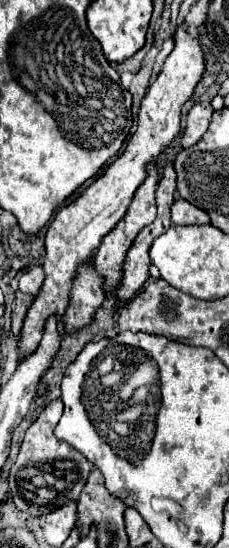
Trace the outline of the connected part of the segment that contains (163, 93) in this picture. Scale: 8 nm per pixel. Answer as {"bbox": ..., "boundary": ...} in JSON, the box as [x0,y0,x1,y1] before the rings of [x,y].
{"bbox":[19,26,205,358],"boundary":[[[179,26],[175,32],[175,48],[167,56],[161,74],[149,86],[143,98],[137,130],[133,138],[129,140],[125,152],[117,160],[113,160],[107,166],[107,170],[91,186],[87,186],[73,202],[59,208],[59,212],[55,214],[47,230],[47,236],[45,236],[47,256],[43,262],[45,282],[23,320],[21,338],[19,338],[19,358],[25,358],[31,352],[35,352],[43,336],[45,320],[49,316],[57,316],[57,330],[59,330],[59,336],[63,336],[65,330],[63,330],[61,316],[67,308],[69,288],[71,288],[75,270],[97,252],[103,236],[109,234],[109,230],[113,230],[113,226],[125,216],[129,208],[129,200],[133,200],[135,188],[141,184],[141,180],[145,180],[145,166],[149,162],[155,162],[163,154],[163,148],[179,134],[181,108],[191,98],[197,82],[203,76],[203,70],[205,70],[205,52],[199,40],[191,40],[187,32],[183,30],[183,26]]]}

